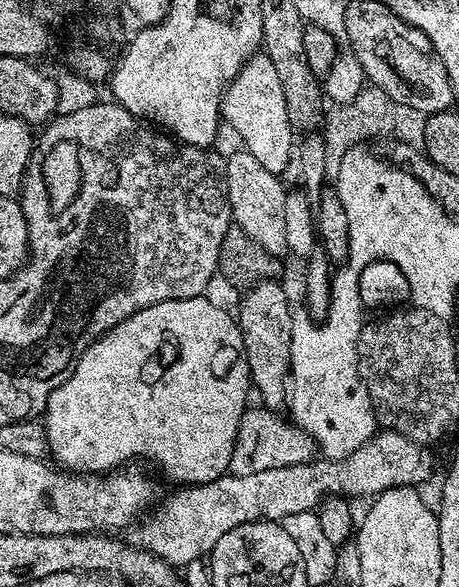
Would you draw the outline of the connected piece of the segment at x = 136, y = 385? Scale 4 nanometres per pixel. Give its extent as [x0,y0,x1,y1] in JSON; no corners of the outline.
[44,297,252,485]

